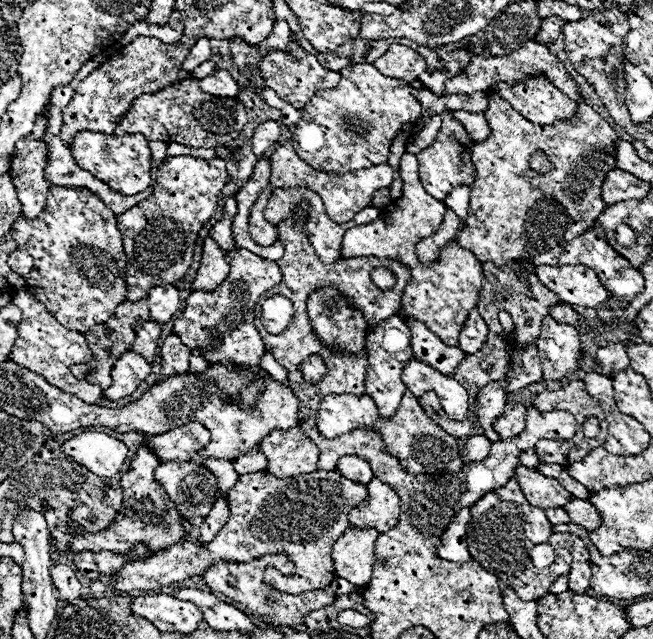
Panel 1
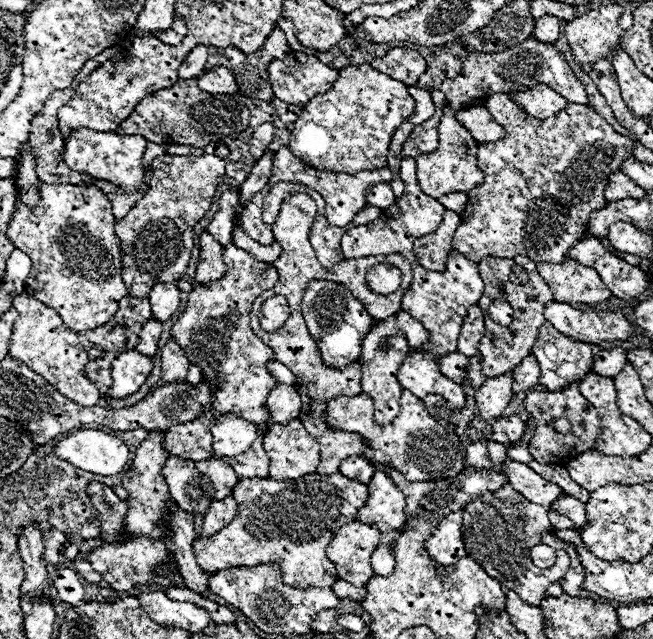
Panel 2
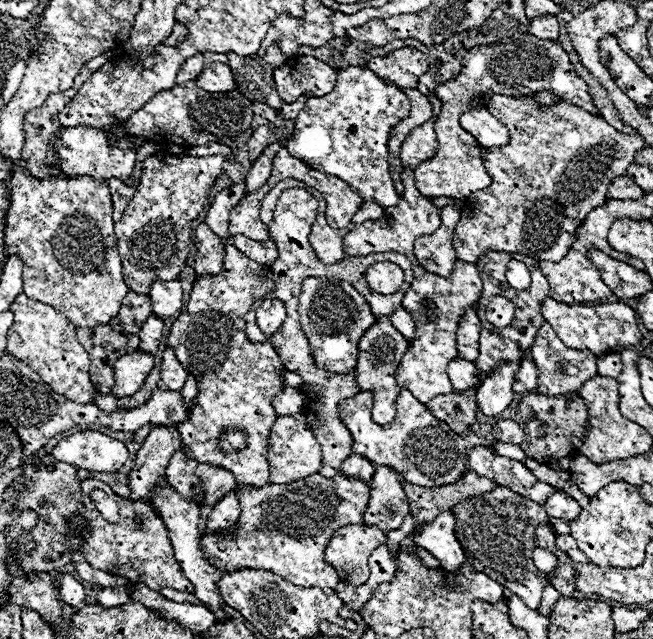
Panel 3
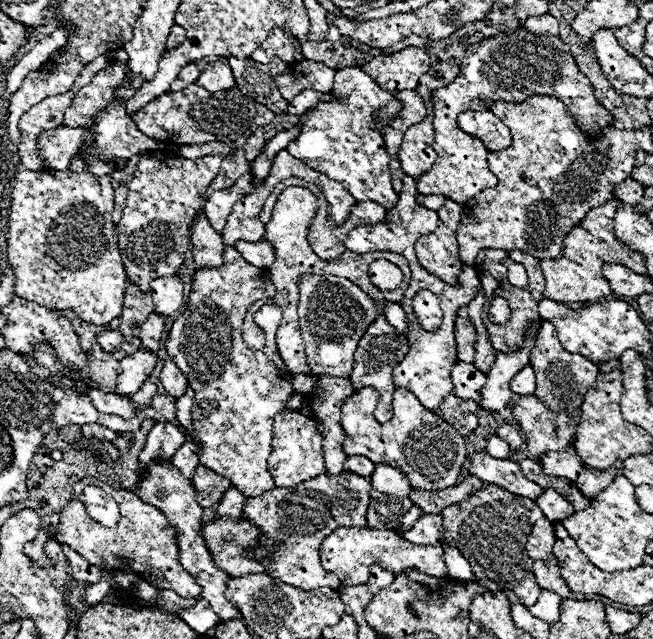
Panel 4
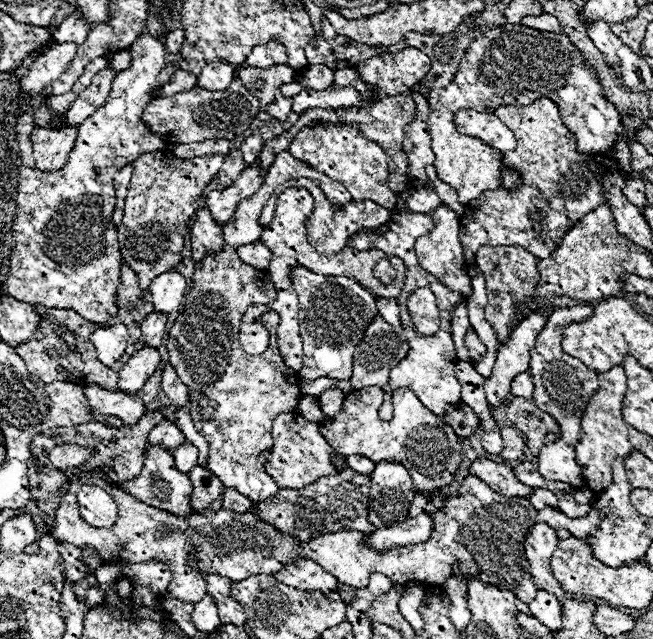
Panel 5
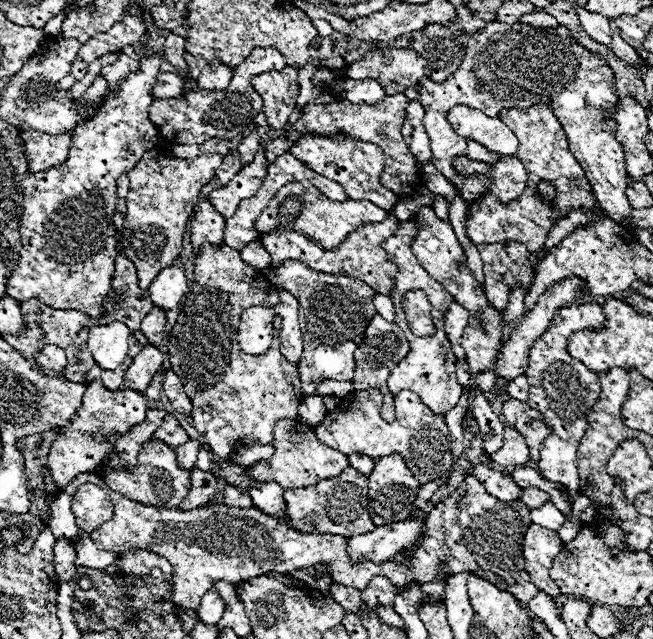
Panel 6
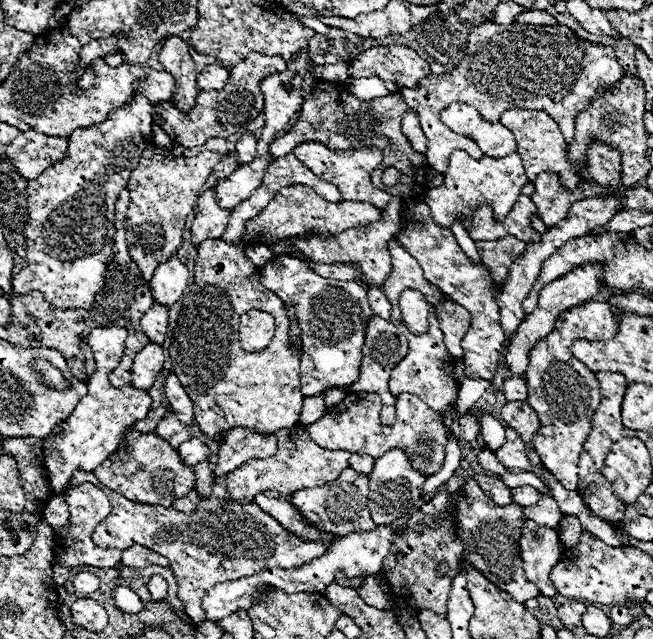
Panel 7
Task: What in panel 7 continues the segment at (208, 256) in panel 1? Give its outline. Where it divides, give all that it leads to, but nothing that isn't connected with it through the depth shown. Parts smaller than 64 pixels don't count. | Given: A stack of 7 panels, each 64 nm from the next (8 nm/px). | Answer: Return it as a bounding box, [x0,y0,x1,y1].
[192,190,230,248]

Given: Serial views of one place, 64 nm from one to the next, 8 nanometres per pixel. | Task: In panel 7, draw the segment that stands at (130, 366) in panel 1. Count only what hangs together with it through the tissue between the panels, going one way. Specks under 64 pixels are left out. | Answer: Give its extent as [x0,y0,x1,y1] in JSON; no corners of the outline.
[130,342,164,390]

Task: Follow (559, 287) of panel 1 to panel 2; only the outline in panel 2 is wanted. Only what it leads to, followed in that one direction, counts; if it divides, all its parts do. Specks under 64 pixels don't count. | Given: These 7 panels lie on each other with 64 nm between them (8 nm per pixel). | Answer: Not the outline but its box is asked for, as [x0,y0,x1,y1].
[538,260,612,304]

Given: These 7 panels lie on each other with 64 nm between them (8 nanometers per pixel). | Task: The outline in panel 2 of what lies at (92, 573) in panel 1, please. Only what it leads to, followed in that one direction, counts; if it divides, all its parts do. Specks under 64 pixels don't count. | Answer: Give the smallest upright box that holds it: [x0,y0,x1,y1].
[74,554,102,584]

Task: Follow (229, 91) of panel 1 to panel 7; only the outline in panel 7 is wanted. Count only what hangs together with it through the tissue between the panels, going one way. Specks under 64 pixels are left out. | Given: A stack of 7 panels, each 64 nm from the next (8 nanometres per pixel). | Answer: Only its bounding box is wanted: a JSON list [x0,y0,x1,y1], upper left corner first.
[198,66,230,90]

